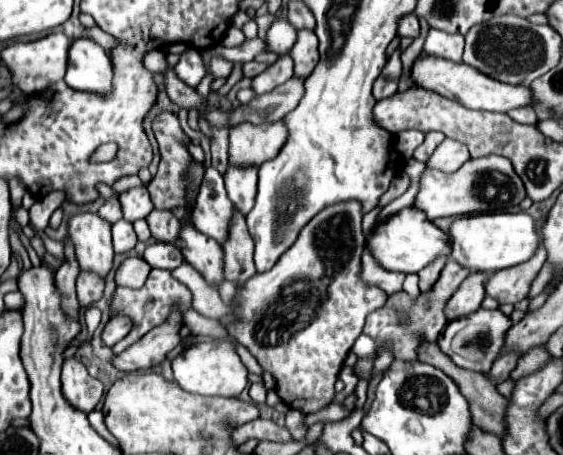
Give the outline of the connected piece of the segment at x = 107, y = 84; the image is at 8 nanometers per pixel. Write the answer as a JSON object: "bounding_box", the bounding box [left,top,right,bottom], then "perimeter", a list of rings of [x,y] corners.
{"bounding_box":[65,39,113,95],"perimeter":[[[77,39],[69,49],[65,83],[71,89],[109,95],[113,87],[113,63],[101,45],[91,39]]]}

